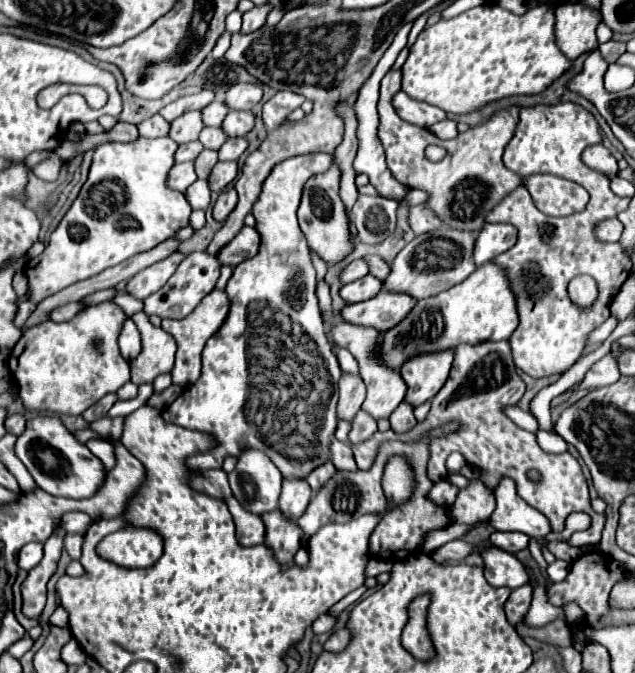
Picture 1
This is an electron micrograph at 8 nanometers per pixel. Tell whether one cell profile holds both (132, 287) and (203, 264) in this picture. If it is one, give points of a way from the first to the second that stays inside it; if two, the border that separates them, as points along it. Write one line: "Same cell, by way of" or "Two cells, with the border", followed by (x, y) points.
Two cells, with the border (143, 300), (152, 295), (152, 293), (159, 291), (170, 280), (170, 277), (178, 269), (178, 265), (185, 259), (185, 256)

